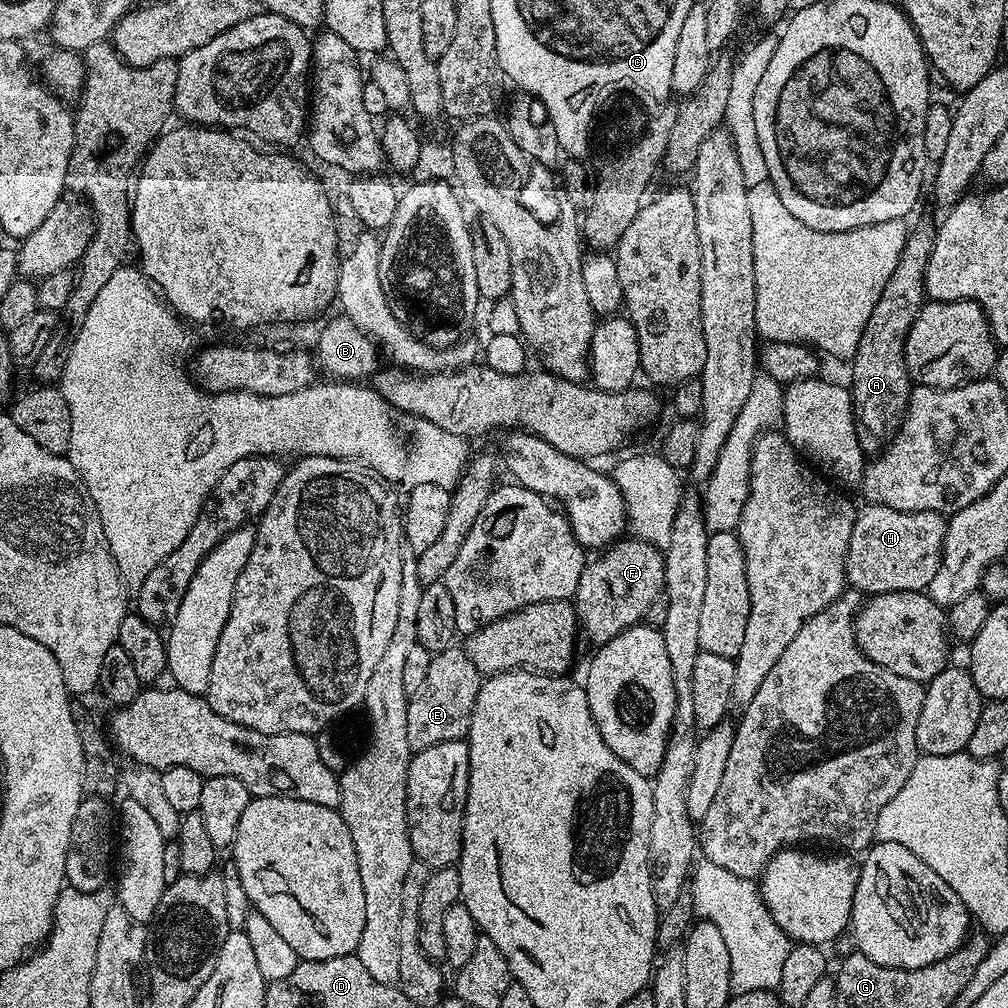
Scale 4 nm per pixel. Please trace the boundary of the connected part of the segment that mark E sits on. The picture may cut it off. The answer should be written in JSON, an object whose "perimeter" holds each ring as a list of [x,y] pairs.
{"perimeter":[[[453,646],[433,655],[422,690],[411,697],[406,710],[406,734],[413,753],[426,750],[438,742],[463,740],[468,735],[474,702],[482,683],[482,673],[470,662],[463,647]]]}

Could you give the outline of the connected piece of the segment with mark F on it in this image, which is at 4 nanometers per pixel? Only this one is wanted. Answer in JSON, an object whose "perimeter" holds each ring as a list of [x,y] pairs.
{"perimeter":[[[622,538],[597,556],[600,557],[584,569],[574,607],[583,631],[585,628],[593,645],[599,646],[610,642],[619,632],[641,623],[650,604],[663,593],[664,553],[644,540]]]}

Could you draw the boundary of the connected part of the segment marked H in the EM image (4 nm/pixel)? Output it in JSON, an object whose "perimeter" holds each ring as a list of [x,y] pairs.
{"perimeter":[[[865,503],[863,507],[850,532],[845,581],[861,594],[924,592],[938,573],[947,519],[938,512],[899,512],[885,504]]]}

